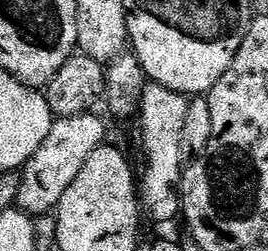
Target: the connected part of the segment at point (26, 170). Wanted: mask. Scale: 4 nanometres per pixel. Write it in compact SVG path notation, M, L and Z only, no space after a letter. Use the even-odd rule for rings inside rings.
M87 113L66 118L55 118L48 137L44 137L44 145L32 153L32 157L21 168L22 180L18 183L17 206L31 217L46 215L57 208L60 197L76 181L76 173L84 169L88 157L97 147L103 146L106 139L106 123L97 113Z

